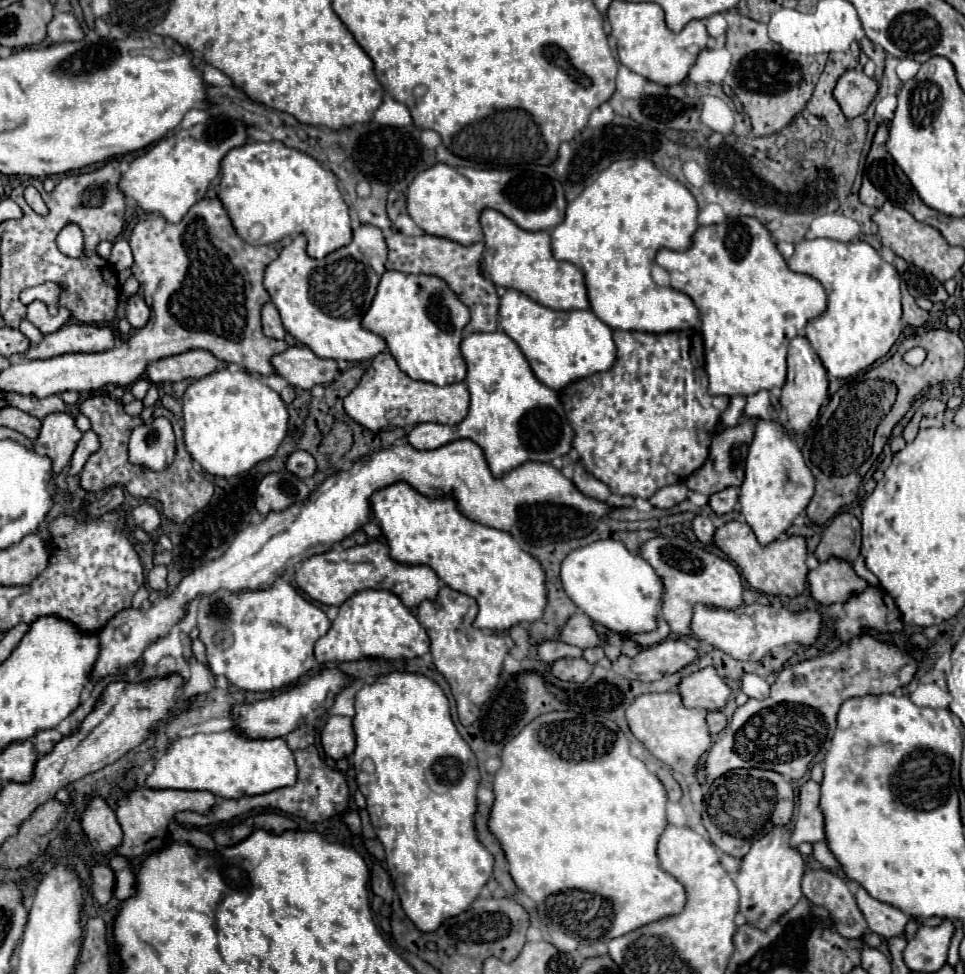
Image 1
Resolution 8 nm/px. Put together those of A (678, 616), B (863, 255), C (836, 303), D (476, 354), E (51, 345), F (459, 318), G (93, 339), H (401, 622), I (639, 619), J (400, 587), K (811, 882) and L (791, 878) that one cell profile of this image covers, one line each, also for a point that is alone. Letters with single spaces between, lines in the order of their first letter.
A
B C
D
E G
F
H
I
J
K
L

